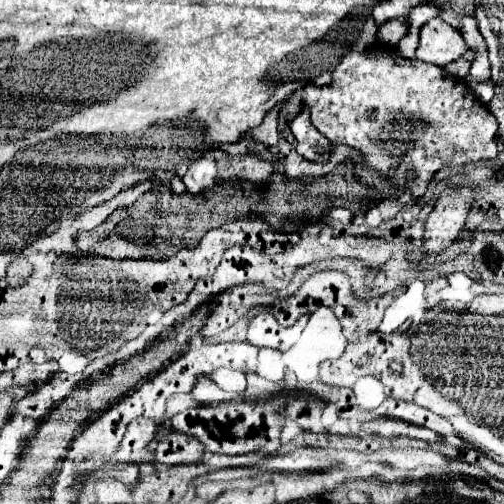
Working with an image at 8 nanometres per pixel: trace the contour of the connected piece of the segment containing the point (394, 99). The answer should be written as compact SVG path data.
M375 41L371 49L361 53L347 53L333 69L333 81L327 87L305 85L303 105L309 111L311 123L333 145L347 145L359 151L365 169L379 171L381 177L393 179L395 189L409 189L415 201L425 195L427 185L441 167L493 161L499 155L499 145L495 143L497 121L463 79L443 73L442 68L433 63L405 59L395 53L393 45L381 41Z

